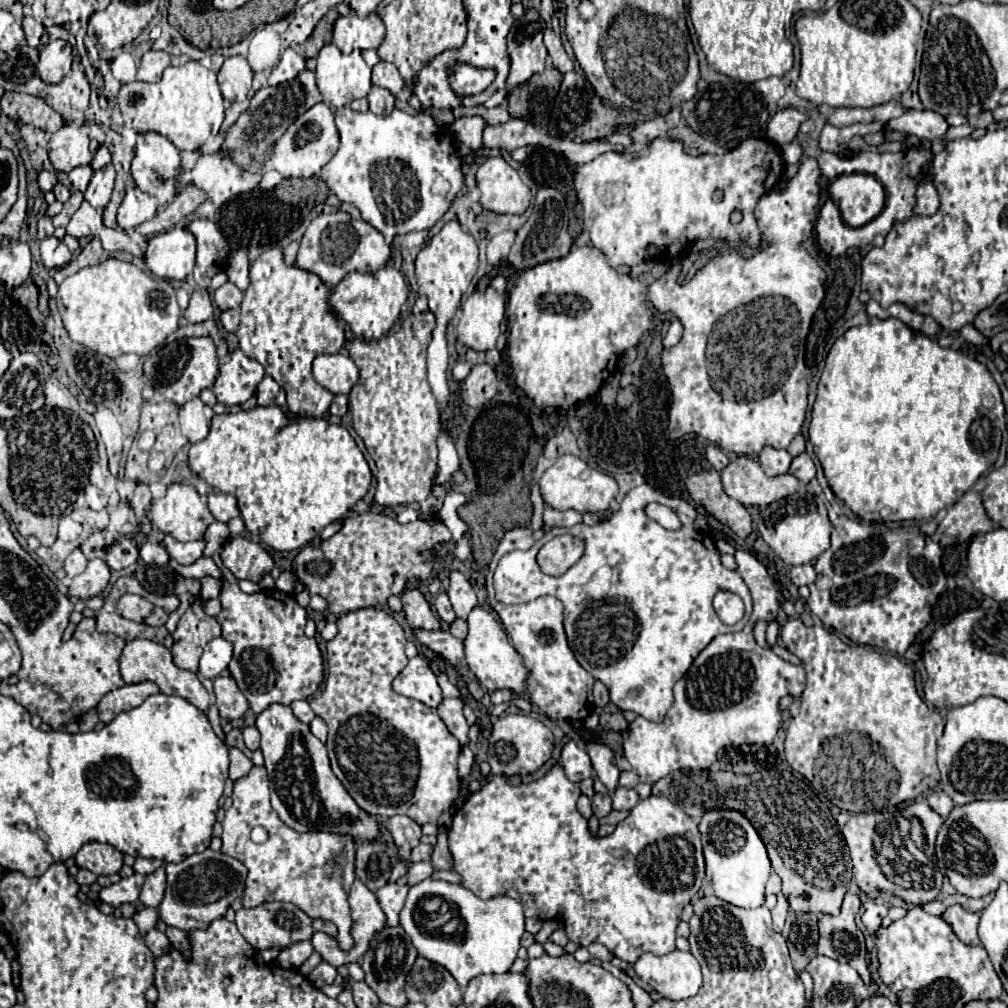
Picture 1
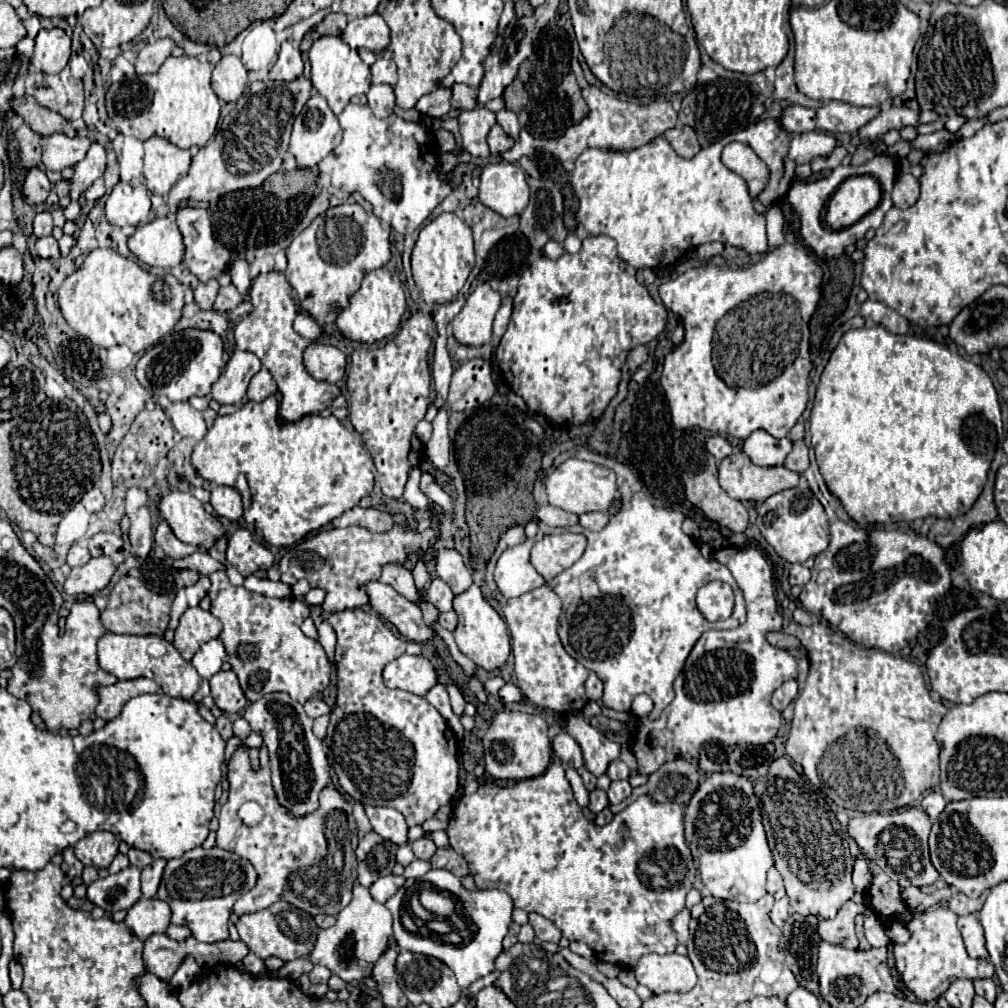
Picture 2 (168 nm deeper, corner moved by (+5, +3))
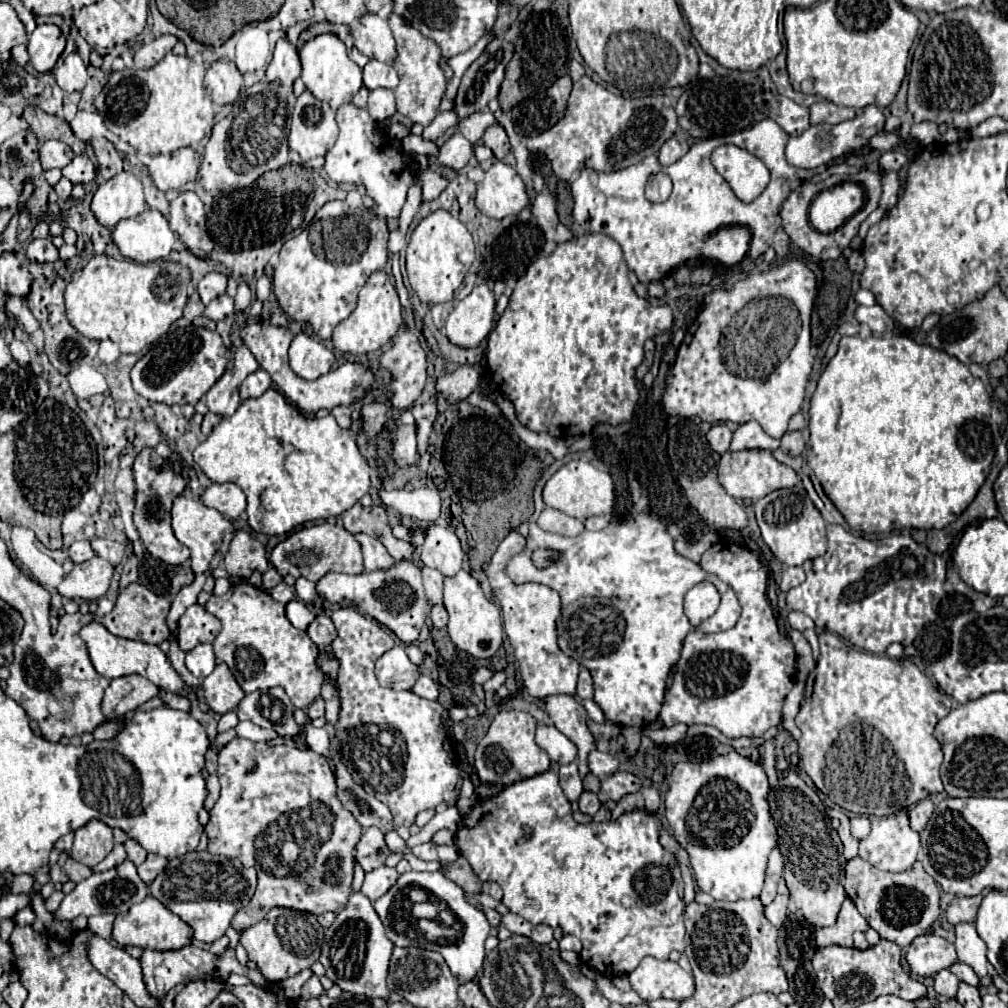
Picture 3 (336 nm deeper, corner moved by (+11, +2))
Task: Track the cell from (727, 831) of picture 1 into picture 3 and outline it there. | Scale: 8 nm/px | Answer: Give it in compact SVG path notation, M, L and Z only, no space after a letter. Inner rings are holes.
M734 750L700 764L678 762L672 768L672 774L668 776L664 806L664 816L672 826L676 840L690 854L690 864L694 868L694 876L700 890L712 894L716 900L726 902L760 896L768 854L778 844L776 822L770 814L768 804L768 776L760 762L740 756Z

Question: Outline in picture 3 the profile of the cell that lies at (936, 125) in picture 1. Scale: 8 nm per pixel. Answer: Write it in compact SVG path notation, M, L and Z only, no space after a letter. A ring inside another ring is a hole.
M866 106L860 114L856 114L852 120L840 122L836 126L826 126L826 124L816 124L810 126L806 132L802 132L796 138L790 138L786 146L786 158L790 164L798 168L818 168L822 164L828 164L840 156L844 156L850 150L860 150L862 146L868 144L868 140L878 134L884 126L884 114L876 106Z

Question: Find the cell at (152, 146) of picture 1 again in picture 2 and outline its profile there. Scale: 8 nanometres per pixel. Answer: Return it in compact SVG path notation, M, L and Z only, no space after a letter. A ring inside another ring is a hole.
M150 137L144 141L144 181L150 193L164 197L170 187L188 171L190 151L172 145L164 137Z

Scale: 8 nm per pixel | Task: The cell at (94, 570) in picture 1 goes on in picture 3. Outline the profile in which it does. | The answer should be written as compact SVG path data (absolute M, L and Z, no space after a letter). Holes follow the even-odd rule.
M94 556L82 564L76 564L74 570L60 582L58 592L70 600L98 600L108 592L114 566L100 556Z

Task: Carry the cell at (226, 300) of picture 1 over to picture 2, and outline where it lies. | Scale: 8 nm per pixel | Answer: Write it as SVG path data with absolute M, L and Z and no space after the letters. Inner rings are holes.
M234 285L220 287L218 297L216 297L216 301L214 301L214 309L220 311L220 313L228 313L228 311L232 311L236 305L240 305L242 301L244 301L244 297L236 291Z

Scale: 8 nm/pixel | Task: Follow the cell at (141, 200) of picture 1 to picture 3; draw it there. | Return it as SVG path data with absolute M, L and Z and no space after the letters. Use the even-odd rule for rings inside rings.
M132 172L116 174L102 182L92 198L92 212L102 226L110 230L122 218L134 218L146 210L142 182Z

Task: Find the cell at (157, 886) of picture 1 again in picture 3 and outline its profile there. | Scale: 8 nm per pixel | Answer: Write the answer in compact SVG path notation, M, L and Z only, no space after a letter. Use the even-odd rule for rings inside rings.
M148 854L148 858L138 866L138 876L150 884L164 868L166 868L168 860L164 856L158 856L158 854Z

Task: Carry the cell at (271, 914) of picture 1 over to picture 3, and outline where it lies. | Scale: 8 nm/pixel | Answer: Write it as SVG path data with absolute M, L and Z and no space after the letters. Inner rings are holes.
M272 908L262 922L250 926L240 934L240 944L246 948L248 958L256 964L256 968L268 982L282 982L310 968L318 960L320 948L324 944L324 928L314 914Z

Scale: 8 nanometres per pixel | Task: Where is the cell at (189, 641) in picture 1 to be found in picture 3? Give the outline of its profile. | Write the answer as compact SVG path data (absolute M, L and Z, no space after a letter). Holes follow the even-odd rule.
M194 604L190 606L184 616L180 618L180 634L178 634L178 646L180 650L188 652L196 648L198 644L212 642L220 632L220 620L212 616L204 606Z

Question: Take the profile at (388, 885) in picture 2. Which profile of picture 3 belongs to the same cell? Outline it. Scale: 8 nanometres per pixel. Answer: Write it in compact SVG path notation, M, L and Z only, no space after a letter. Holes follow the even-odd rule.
M380 866L372 872L366 872L364 884L362 884L362 894L374 902L380 896L384 896L396 884L396 880L398 880L398 872L394 868Z

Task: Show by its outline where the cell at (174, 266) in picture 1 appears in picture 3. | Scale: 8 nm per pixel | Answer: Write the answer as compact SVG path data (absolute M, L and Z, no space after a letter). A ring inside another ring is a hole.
M144 210L136 218L126 218L112 230L112 240L122 256L134 262L154 262L166 258L176 242L168 220L158 210Z

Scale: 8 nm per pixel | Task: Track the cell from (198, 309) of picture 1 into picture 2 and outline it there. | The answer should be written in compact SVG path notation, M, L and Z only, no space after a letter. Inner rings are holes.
M210 279L208 283L200 283L194 289L194 301L196 301L196 305L202 311L208 311L208 309L212 309L212 303L216 299L216 293L218 293L218 281L216 279Z

